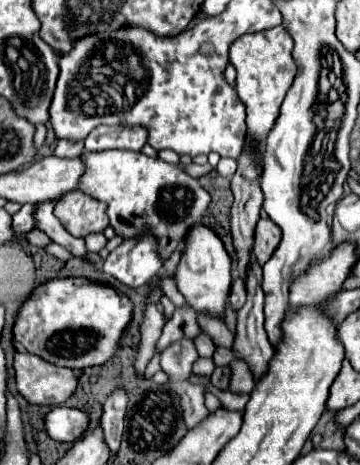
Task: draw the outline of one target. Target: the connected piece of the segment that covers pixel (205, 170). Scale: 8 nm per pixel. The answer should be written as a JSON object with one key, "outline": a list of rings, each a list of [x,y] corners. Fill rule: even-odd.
{"outline":[[[179,163],[178,166],[185,168],[185,171],[195,178],[205,176],[205,174],[209,174],[209,172],[213,172],[213,170],[215,170],[211,164],[197,165],[195,163],[192,163],[190,165],[184,165],[182,163]]]}

